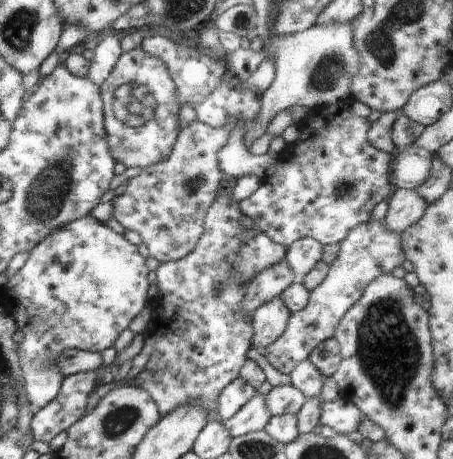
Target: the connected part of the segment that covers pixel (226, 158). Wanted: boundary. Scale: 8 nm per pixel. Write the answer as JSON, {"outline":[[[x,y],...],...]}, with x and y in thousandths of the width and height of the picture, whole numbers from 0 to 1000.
{"outline":[[[536,264],[525,266],[510,285],[499,316],[486,322],[481,364],[508,386],[534,386],[547,379],[572,388],[598,383],[616,364],[618,353],[600,346],[589,333],[565,340],[547,329],[539,298]]]}

